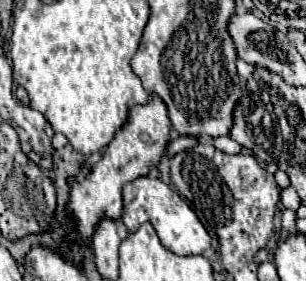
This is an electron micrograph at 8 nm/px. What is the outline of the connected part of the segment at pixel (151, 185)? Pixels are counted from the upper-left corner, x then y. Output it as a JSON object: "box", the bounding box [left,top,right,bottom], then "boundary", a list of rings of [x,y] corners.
{"box":[123,177,211,255],"boundary":[[[137,177],[135,181],[123,187],[123,223],[129,231],[137,231],[141,223],[153,223],[163,247],[177,255],[201,255],[211,247],[211,235],[195,215],[195,211],[159,179]]]}

